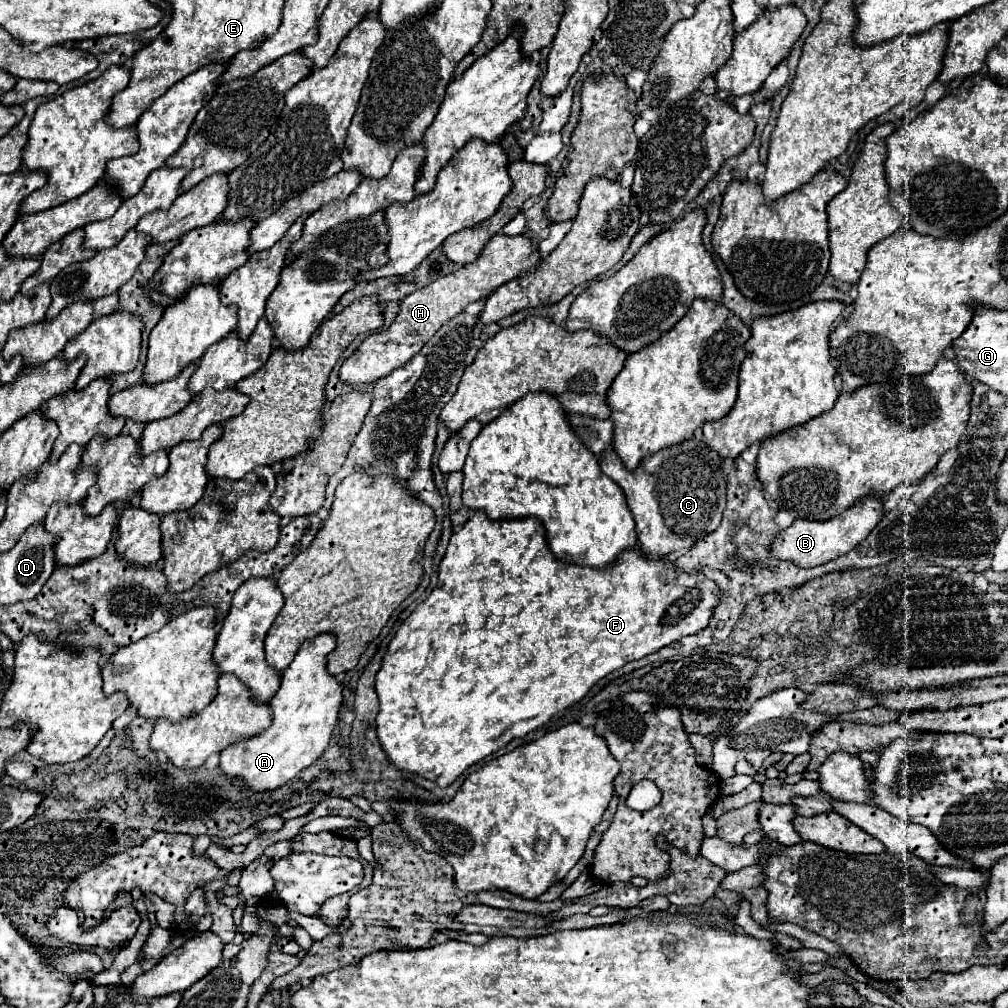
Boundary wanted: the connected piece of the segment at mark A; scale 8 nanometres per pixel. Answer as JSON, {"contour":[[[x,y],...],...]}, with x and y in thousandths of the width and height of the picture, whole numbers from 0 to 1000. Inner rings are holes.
{"contour":[[[314,630],[305,634],[291,658],[279,668],[279,682],[273,688],[273,691],[267,695],[269,707],[271,707],[271,719],[265,721],[265,725],[259,725],[257,729],[253,729],[253,733],[243,733],[241,737],[233,737],[231,745],[221,745],[219,747],[219,755],[217,755],[217,763],[225,769],[225,771],[235,771],[239,775],[243,775],[243,789],[251,789],[251,787],[261,787],[261,785],[271,785],[281,781],[285,775],[289,775],[297,765],[301,765],[303,761],[311,759],[324,743],[330,723],[334,719],[334,709],[338,703],[338,695],[340,695],[340,682],[334,678],[332,672],[328,672],[324,668],[324,648],[330,646],[332,642],[332,632],[330,630]]]}

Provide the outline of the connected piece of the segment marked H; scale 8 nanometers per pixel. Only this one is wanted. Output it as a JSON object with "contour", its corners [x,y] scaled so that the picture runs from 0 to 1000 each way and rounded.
{"contour":[[[493,231],[479,245],[479,249],[469,261],[459,263],[457,267],[441,275],[436,275],[432,281],[426,281],[424,285],[414,287],[412,291],[400,295],[396,299],[396,311],[388,320],[388,324],[384,328],[366,332],[356,342],[356,346],[340,358],[336,366],[336,376],[344,382],[362,382],[362,380],[372,380],[378,374],[386,372],[388,368],[400,364],[438,326],[438,322],[441,322],[447,314],[455,313],[461,307],[461,303],[475,299],[487,293],[487,289],[491,289],[495,283],[521,273],[525,267],[533,263],[533,259],[535,259],[535,249],[529,247],[525,235],[521,233],[503,235]]]}

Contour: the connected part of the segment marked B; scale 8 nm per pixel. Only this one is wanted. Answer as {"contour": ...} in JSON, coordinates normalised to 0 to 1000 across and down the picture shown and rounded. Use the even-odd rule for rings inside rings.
{"contour":[[[856,495],[856,499],[848,499],[844,507],[832,511],[832,515],[824,515],[824,519],[805,519],[799,515],[787,517],[787,521],[775,527],[765,539],[765,553],[775,557],[785,557],[791,563],[811,563],[820,557],[826,557],[838,549],[842,549],[850,539],[854,539],[864,525],[876,513],[876,495]]]}

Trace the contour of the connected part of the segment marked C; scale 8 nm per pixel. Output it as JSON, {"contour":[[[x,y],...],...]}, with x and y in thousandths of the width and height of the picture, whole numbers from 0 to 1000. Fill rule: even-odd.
{"contour":[[[689,428],[689,434],[674,443],[664,443],[642,453],[628,469],[618,463],[606,443],[598,447],[594,459],[596,467],[618,485],[632,521],[636,547],[642,553],[662,553],[676,543],[686,543],[689,537],[713,523],[719,505],[719,475],[715,471],[717,457],[709,447],[701,445],[695,428]]]}

